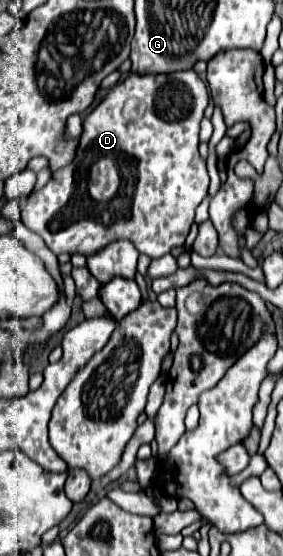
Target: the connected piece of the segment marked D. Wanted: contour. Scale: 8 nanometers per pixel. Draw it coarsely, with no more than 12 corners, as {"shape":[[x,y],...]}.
{"shape":[[195,70],[131,74],[19,200],[53,254],[161,258],[209,188]]}

